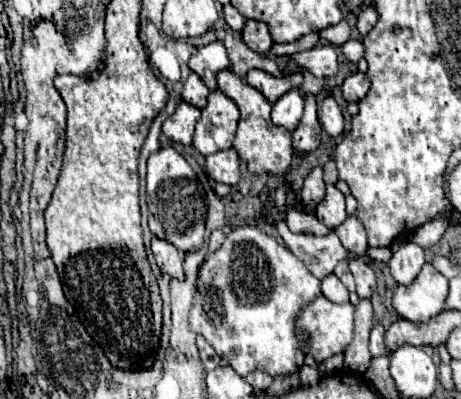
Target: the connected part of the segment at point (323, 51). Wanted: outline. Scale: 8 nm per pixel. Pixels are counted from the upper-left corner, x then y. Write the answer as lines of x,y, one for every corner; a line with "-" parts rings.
320,44
314,46
312,50
306,52
298,52
294,56
278,56
276,58
280,66
286,66
288,62
296,62
298,66
310,70
314,76
334,76
338,72
338,54
336,48
330,44

